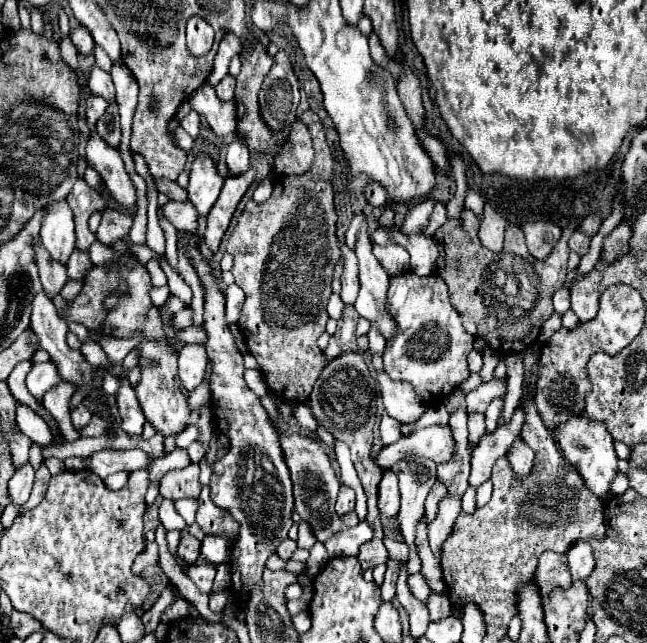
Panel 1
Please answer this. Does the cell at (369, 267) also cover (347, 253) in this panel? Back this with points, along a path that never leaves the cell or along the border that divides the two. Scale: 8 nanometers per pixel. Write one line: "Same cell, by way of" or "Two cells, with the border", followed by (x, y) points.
Two cells, with the border (353, 304), (356, 302), (359, 293), (358, 256), (355, 254), (354, 250)

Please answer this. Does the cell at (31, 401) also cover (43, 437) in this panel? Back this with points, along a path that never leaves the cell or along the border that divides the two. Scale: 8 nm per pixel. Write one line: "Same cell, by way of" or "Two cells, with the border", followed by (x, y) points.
Two cells, with the border (15, 400), (18, 399), (21, 403), (28, 405), (39, 415), (49, 426), (51, 433)

